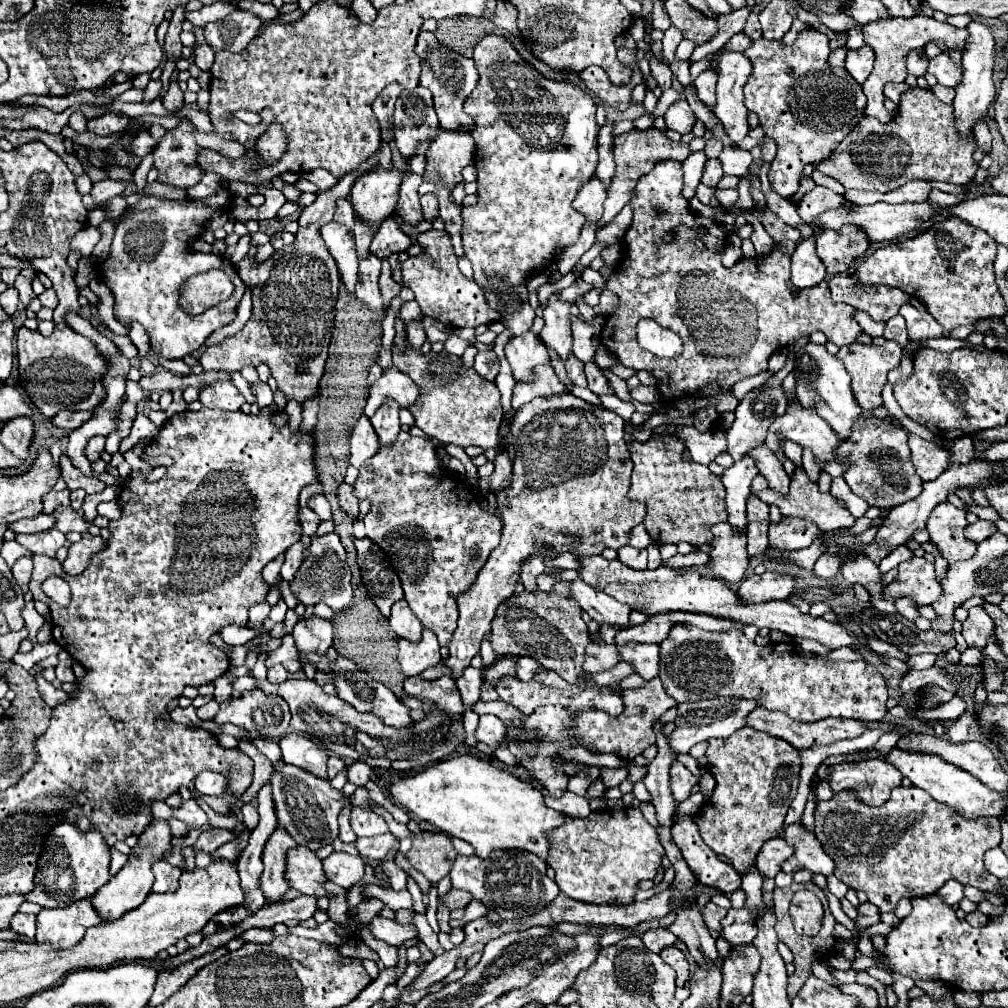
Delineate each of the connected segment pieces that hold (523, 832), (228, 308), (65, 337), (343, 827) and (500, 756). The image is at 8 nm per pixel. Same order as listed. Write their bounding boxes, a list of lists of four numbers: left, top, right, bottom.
[[390,755,568,861],[98,187,246,359],[16,325,106,419],[340,809,356,843],[493,749,521,766]]

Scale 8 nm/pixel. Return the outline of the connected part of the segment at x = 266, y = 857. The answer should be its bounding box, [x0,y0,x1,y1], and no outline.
[260,827,296,905]

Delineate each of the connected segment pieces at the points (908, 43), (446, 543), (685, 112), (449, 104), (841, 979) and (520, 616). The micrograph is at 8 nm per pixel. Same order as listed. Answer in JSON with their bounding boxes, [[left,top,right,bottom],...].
[[862,15,966,121],[354,437,500,645],[664,99,696,133],[416,31,478,129],[830,968,857,985],[492,581,598,689]]

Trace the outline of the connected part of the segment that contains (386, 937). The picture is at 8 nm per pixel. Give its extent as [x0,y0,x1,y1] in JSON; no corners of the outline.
[370,917,418,945]

